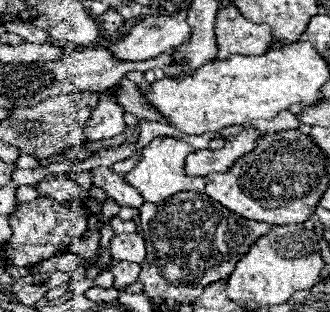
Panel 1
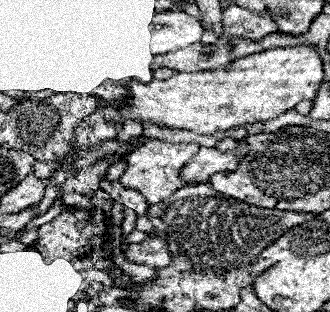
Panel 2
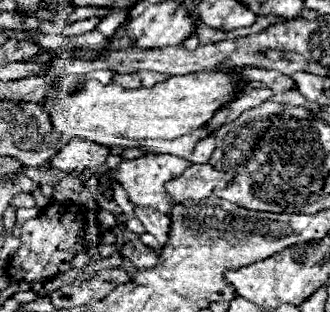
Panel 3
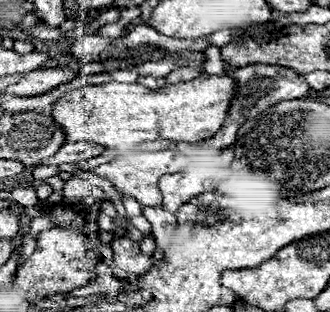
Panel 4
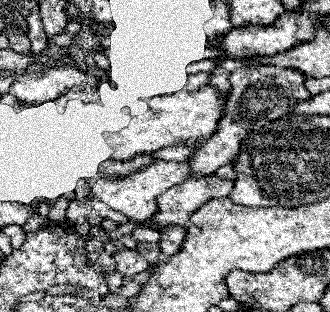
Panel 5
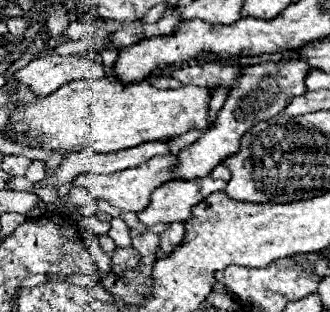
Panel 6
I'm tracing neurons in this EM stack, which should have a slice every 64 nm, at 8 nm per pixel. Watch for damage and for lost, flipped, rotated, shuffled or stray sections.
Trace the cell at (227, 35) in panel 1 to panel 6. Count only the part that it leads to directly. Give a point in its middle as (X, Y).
(265, 0)

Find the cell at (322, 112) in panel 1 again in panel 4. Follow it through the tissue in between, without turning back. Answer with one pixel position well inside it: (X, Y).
(319, 80)

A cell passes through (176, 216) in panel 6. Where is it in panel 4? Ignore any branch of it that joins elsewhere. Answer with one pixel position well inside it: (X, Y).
(198, 176)

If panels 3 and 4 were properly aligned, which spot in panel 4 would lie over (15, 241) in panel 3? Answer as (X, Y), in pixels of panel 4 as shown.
(29, 251)

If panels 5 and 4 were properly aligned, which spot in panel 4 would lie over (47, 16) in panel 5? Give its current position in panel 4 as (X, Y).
(47, 14)

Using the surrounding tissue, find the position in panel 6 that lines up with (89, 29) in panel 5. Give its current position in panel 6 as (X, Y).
(93, 19)

